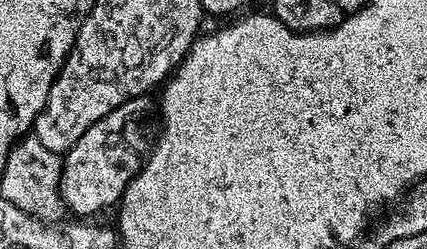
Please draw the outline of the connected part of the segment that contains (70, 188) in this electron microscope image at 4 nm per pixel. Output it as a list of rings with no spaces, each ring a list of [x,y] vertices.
[[[134,101],[118,106],[109,116],[97,120],[73,148],[62,155],[63,171],[59,181],[59,195],[63,197],[64,207],[75,216],[99,214],[116,205],[123,197],[125,188],[135,179],[141,165],[141,153],[131,146],[131,133],[135,130],[135,121],[139,110]]]

